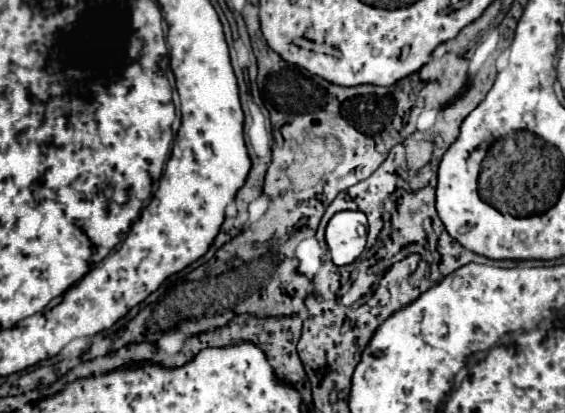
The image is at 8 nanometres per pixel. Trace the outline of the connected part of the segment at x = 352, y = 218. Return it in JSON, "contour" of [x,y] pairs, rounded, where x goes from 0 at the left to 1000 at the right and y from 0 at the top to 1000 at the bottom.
{"contour":[[[604,511],[586,525],[575,584],[593,642],[625,637],[646,603],[650,525],[639,511]]]}

